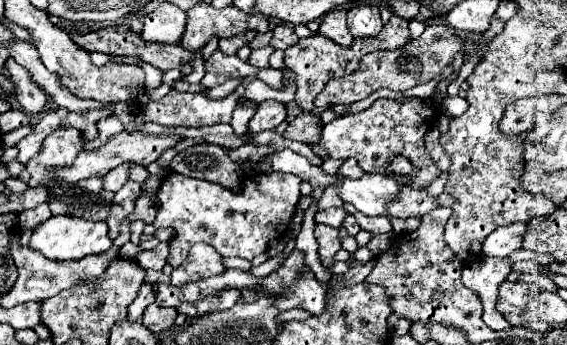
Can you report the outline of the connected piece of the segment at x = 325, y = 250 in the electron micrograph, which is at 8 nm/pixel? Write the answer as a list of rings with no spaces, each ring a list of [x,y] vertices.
[[[317,225],[315,227],[315,239],[319,243],[319,259],[321,263],[329,269],[335,261],[335,253],[341,249],[341,241],[337,235],[337,229],[329,227],[329,225]]]

